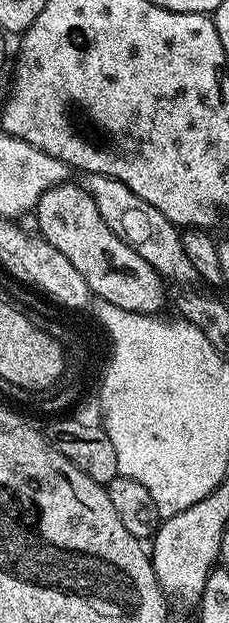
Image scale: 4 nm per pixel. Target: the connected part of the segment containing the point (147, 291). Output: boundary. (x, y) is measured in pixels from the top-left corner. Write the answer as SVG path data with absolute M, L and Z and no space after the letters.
M73 183L56 184L42 194L35 209L36 231L51 246L55 246L59 254L64 254L67 262L71 262L71 266L75 266L79 274L83 274L83 282L87 282L90 293L97 300L106 300L128 312L160 313L161 307L167 304L166 281L153 269L151 262L139 258L139 254L135 254L135 250L131 250L131 246L127 246L127 242L123 242L123 238L119 238L115 230L107 226L107 222L103 222L103 214L99 214L99 206L95 206L95 200L91 198L89 191L80 183Z

